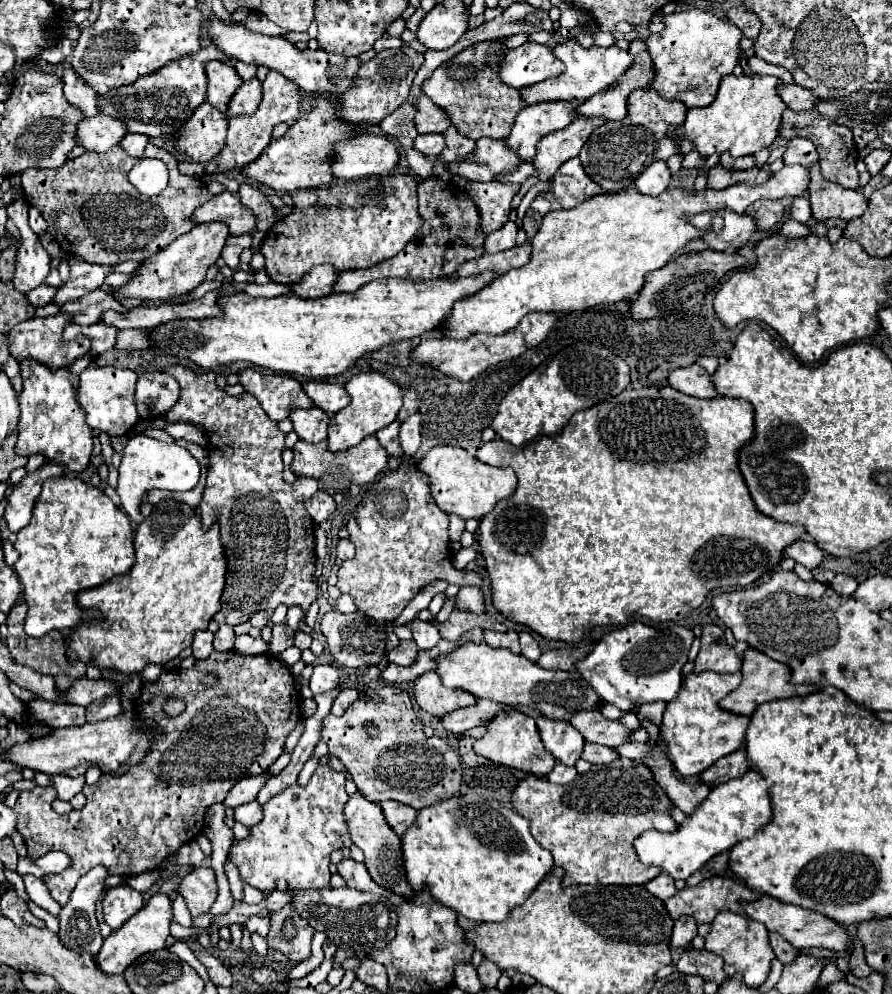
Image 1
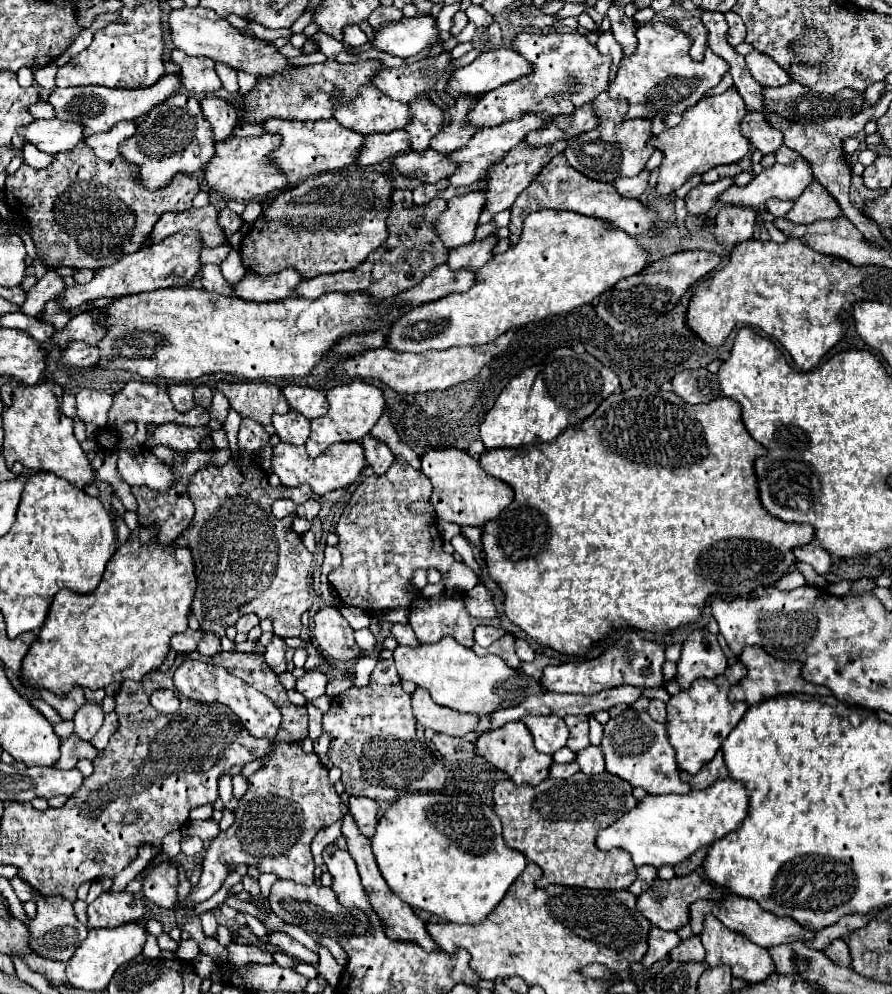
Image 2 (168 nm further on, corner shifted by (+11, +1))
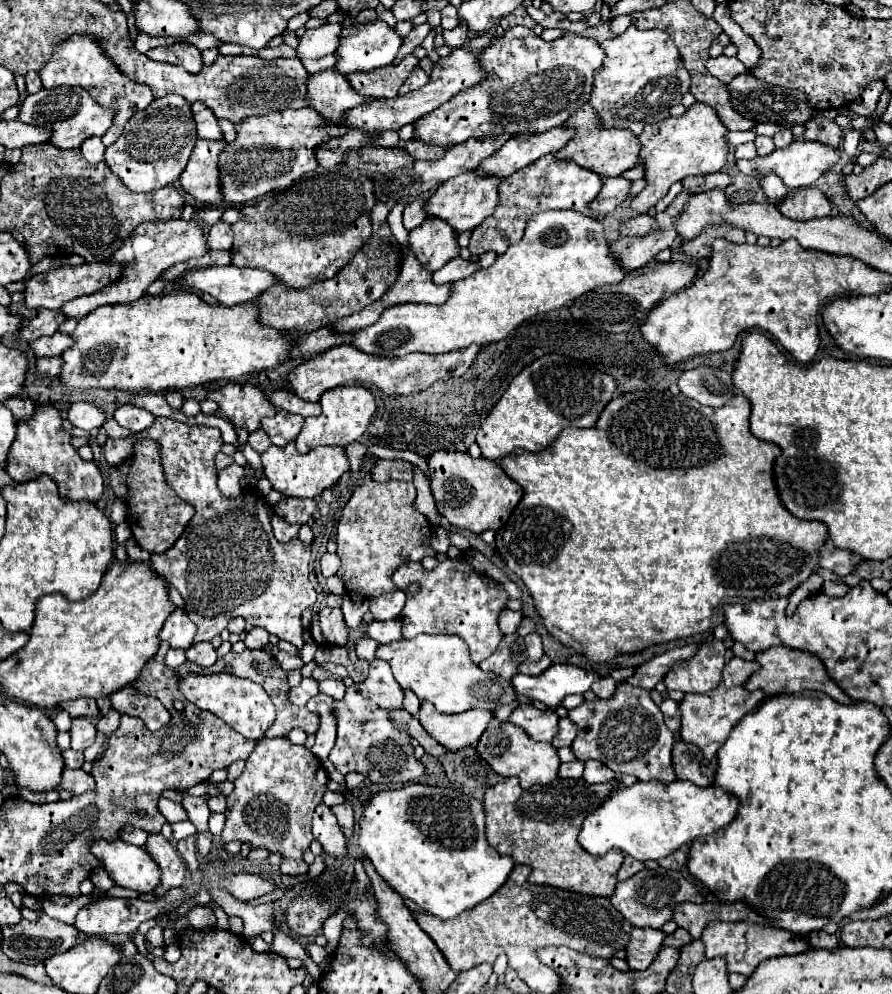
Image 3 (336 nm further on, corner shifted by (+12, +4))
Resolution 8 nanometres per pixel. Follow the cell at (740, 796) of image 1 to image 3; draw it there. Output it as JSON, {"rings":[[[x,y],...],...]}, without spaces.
{"rings":[[[682,780],[670,784],[636,782],[630,788],[622,786],[620,792],[614,792],[610,800],[584,820],[578,842],[594,856],[604,856],[608,850],[620,848],[624,854],[640,862],[660,860],[670,856],[682,844],[690,844],[700,836],[722,830],[734,820],[738,808],[740,800],[718,786],[700,788]]]}

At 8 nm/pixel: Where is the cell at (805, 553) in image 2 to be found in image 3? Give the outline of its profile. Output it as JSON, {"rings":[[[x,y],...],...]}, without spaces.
{"rings":[[[826,542],[820,550],[818,550],[818,564],[838,576],[846,576],[854,570],[854,562],[852,562],[852,552],[850,550],[840,550],[836,548],[832,542]]]}

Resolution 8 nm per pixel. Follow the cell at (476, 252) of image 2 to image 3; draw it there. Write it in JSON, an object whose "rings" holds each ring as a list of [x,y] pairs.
{"rings":[[[456,256],[454,260],[450,260],[448,264],[444,264],[440,270],[434,272],[432,280],[436,284],[446,284],[446,282],[456,282],[462,278],[468,278],[470,274],[474,274],[478,270],[478,264],[472,260],[464,260],[460,256]]]}

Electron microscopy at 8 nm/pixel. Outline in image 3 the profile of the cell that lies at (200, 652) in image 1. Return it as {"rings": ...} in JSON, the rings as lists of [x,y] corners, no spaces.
{"rings":[[[176,608],[176,610],[168,616],[166,624],[164,624],[162,630],[160,630],[160,638],[162,638],[164,642],[168,642],[172,648],[184,648],[184,650],[192,644],[194,634],[196,634],[194,622],[192,622],[192,620],[186,616],[186,612],[180,610],[180,608]]]}

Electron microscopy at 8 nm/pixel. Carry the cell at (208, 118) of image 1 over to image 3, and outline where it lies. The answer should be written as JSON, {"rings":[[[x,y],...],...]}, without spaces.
{"rings":[[[168,94],[162,98],[154,98],[152,104],[148,104],[146,110],[136,112],[124,126],[122,136],[106,148],[106,164],[110,166],[110,170],[126,184],[126,188],[130,188],[132,192],[154,192],[160,190],[168,184],[174,184],[180,178],[180,172],[184,172],[190,156],[192,156],[192,148],[196,144],[198,136],[196,136],[196,122],[192,120],[192,110],[188,100],[176,96],[176,94]]]}

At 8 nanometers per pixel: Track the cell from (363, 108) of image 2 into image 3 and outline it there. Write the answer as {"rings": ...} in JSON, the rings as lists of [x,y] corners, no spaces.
{"rings":[[[322,70],[310,76],[308,82],[310,106],[316,108],[326,120],[344,120],[344,112],[364,104],[360,96],[346,80],[344,74],[334,70]]]}

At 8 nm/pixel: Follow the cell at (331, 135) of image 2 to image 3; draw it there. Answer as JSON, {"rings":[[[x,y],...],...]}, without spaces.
{"rings":[[[314,108],[250,116],[248,120],[242,120],[236,130],[238,138],[228,144],[220,156],[224,200],[230,204],[246,204],[276,188],[290,186],[306,172],[318,168],[316,148],[320,148],[320,144],[348,132],[342,124],[324,120]]]}

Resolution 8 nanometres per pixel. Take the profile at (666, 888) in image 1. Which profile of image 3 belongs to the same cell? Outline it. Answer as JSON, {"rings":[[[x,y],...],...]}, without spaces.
{"rings":[[[626,856],[626,860],[624,860],[622,868],[618,870],[618,880],[628,880],[628,878],[632,878],[636,872],[640,872],[642,868],[644,868],[644,864],[642,864],[642,862],[632,860],[632,856]]]}

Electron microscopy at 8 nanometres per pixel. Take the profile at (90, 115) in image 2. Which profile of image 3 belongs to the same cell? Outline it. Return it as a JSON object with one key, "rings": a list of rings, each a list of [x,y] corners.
{"rings":[[[58,86],[58,88],[42,88],[36,94],[30,94],[24,98],[22,108],[20,108],[20,120],[38,124],[38,126],[50,126],[54,136],[50,144],[58,148],[78,148],[86,138],[90,136],[104,136],[104,132],[112,126],[114,122],[112,108],[100,108],[92,96],[84,88],[68,88],[68,86]]]}

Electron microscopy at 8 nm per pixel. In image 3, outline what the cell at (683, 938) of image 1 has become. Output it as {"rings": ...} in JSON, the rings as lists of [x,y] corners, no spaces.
{"rings":[[[652,928],[632,930],[632,938],[626,948],[626,952],[628,952],[626,962],[628,962],[630,970],[634,970],[634,972],[646,970],[652,964],[652,960],[658,956],[658,950],[662,948],[664,938],[666,938],[666,934],[662,930],[652,930]]]}

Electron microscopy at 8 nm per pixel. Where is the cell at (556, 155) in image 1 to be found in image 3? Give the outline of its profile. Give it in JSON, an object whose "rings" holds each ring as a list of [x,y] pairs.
{"rings":[[[478,170],[454,176],[452,180],[446,180],[428,198],[426,212],[428,212],[428,216],[436,216],[436,218],[446,220],[456,232],[474,230],[478,224],[484,222],[484,218],[488,218],[496,210],[496,204],[500,204],[500,198],[498,198],[500,182],[502,180],[498,176],[480,176]]]}

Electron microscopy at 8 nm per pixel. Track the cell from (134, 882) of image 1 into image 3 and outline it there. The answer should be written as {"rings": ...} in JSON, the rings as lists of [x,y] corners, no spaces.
{"rings":[[[94,886],[92,894],[88,894],[88,896],[76,896],[76,898],[70,898],[70,896],[48,896],[44,900],[44,904],[42,904],[42,910],[52,918],[58,918],[58,920],[62,920],[66,924],[74,924],[74,918],[78,914],[78,910],[84,908],[86,904],[90,904],[92,896],[96,896],[96,900],[98,900],[104,894],[106,894],[106,890]]]}

